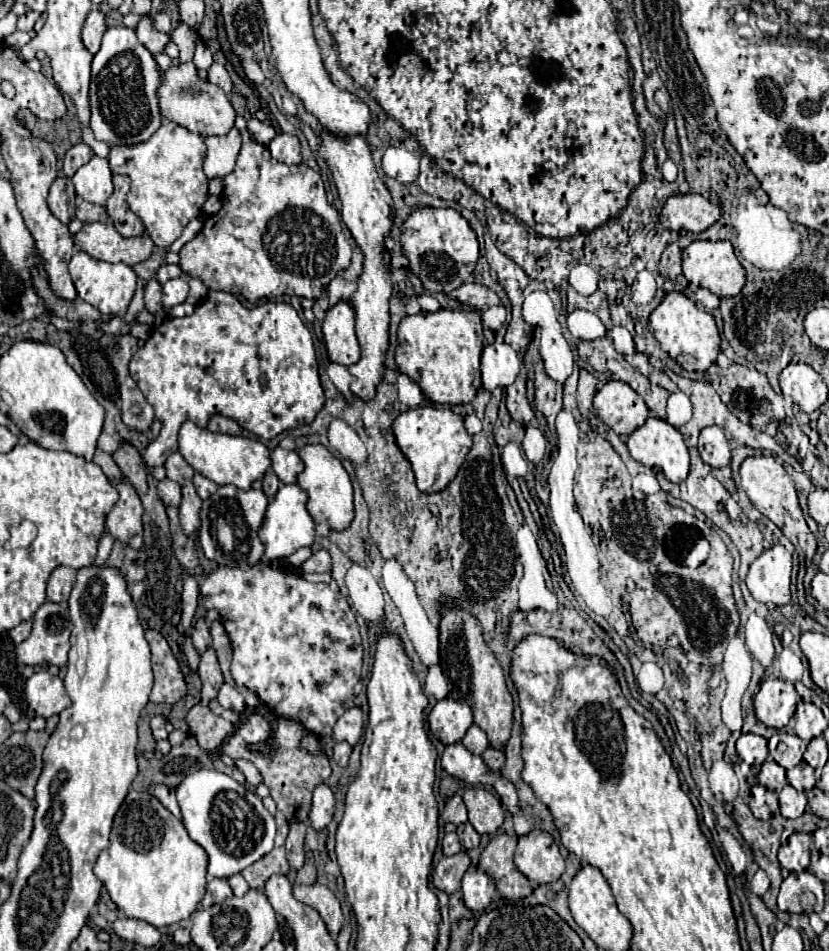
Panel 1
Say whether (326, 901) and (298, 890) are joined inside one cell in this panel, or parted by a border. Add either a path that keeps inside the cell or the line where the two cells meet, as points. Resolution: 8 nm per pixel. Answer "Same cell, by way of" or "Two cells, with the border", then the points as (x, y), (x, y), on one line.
Same cell, by way of (312, 894)

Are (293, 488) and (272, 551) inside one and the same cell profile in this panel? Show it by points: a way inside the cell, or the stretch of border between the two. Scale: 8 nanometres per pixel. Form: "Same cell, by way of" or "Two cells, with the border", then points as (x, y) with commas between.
Same cell, by way of (277, 546)

